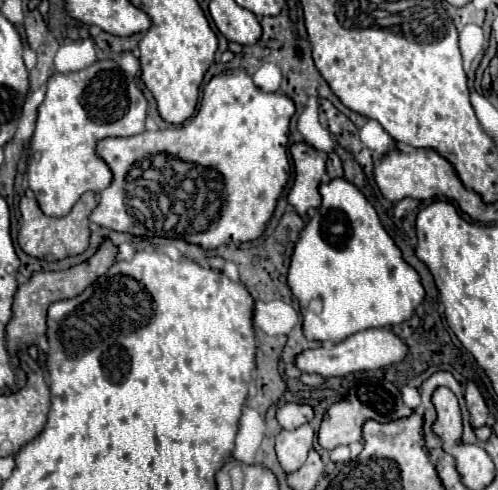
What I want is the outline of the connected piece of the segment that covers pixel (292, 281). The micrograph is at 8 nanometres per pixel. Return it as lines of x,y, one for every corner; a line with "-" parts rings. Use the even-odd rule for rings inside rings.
343,178
331,180
331,184
321,186
319,192
321,208
313,212
305,230
301,232
289,266
289,288
301,306
305,338
319,342
341,342
355,332
395,326
411,318
415,308
423,302
425,290
415,268
403,260
401,250
381,226
375,208
353,184

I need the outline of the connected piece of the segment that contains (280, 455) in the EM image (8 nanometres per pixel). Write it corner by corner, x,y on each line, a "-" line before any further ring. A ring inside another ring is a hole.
303,424
291,432
281,430
275,442
275,452
281,468
287,474
299,470
307,460
311,446
313,446
313,428
309,424

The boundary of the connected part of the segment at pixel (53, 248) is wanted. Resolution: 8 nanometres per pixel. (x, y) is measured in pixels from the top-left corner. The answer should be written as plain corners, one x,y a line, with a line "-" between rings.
85,192
67,216
51,218
41,212
33,194
25,194
19,202
21,226
19,226
17,240
21,250
39,260
63,260
63,258
85,252
89,246
89,214
93,212
95,206
97,206
95,192

